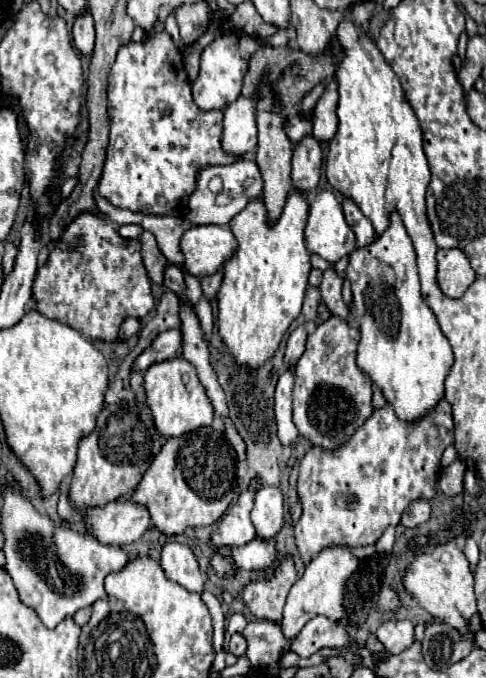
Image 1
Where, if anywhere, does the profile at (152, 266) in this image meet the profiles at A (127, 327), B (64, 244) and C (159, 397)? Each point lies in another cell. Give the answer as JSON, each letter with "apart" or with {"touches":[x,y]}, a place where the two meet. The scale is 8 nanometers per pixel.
{"A":"apart","B":{"touches":[143,263]},"C":"apart"}

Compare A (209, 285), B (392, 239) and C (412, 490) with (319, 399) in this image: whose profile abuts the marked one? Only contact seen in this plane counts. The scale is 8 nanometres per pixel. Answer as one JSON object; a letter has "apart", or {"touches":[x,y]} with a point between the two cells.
{"A":"apart","B":{"touches":[356,356]},"C":{"touches":[347,439]}}

